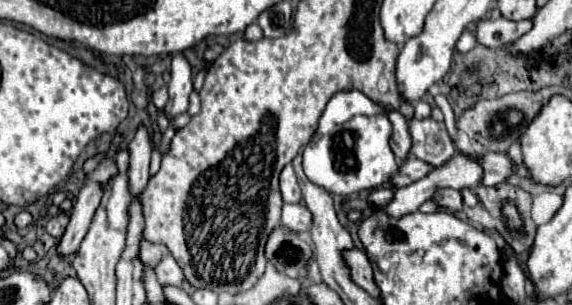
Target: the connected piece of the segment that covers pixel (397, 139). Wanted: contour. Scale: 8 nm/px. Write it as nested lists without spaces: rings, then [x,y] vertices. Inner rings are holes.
[[[382,105],[382,109],[388,115],[388,121],[392,123],[392,137],[390,137],[390,149],[392,153],[402,161],[408,157],[408,149],[410,149],[410,135],[408,135],[408,121],[406,117],[392,107]]]

